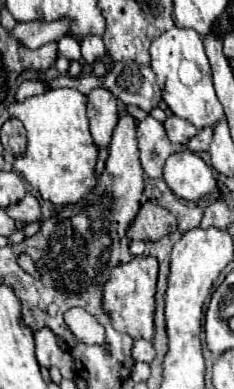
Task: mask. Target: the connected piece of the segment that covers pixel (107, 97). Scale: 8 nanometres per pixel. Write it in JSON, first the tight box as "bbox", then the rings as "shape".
{"bbox":[88,88,118,150],"shape":[[[94,88],[88,94],[88,116],[94,144],[102,150],[110,144],[110,134],[118,122],[118,102],[110,90]]]}

